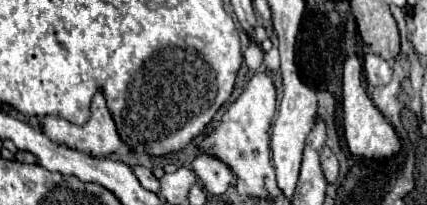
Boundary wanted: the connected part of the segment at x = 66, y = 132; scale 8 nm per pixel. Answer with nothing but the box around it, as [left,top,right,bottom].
[43,90,123,156]

